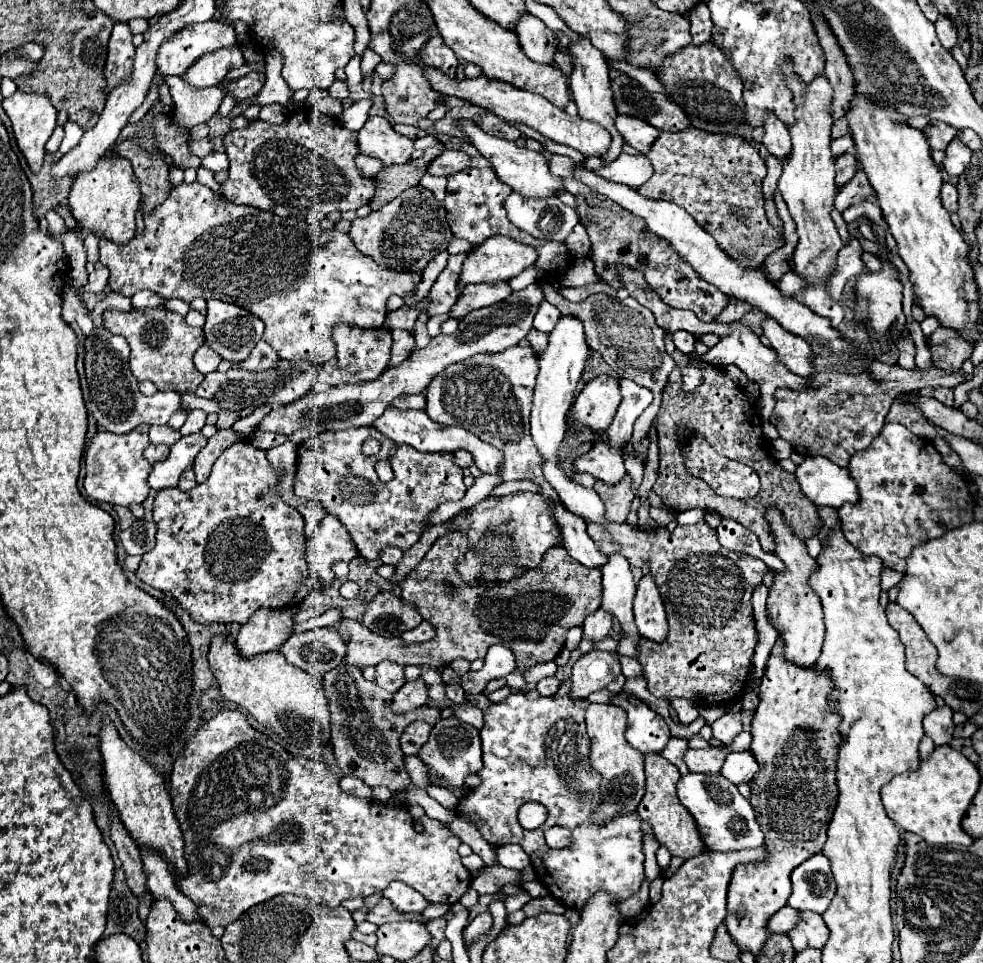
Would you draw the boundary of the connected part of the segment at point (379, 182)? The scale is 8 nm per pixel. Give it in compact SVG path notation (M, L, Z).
M434 145L428 151L430 153L424 153L420 159L410 159L404 165L388 165L388 167L384 167L374 177L376 193L374 193L374 197L370 199L368 205L376 211L376 209L384 207L390 199L398 197L404 189L418 185L422 175L426 173L426 165L444 151L444 145Z

